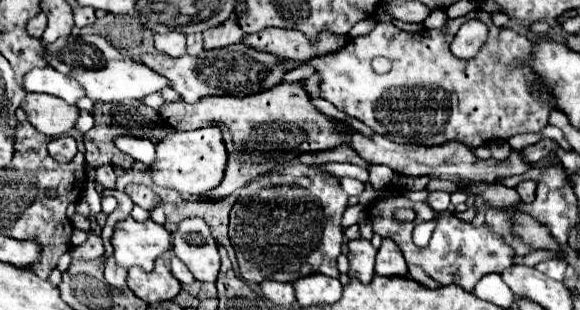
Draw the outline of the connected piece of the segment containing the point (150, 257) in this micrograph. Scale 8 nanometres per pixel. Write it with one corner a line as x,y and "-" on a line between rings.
124,219
114,229
112,247
120,267
130,269
138,265
144,271
150,271
154,269
154,261
172,247
172,237
164,225
158,225
152,219
144,223

